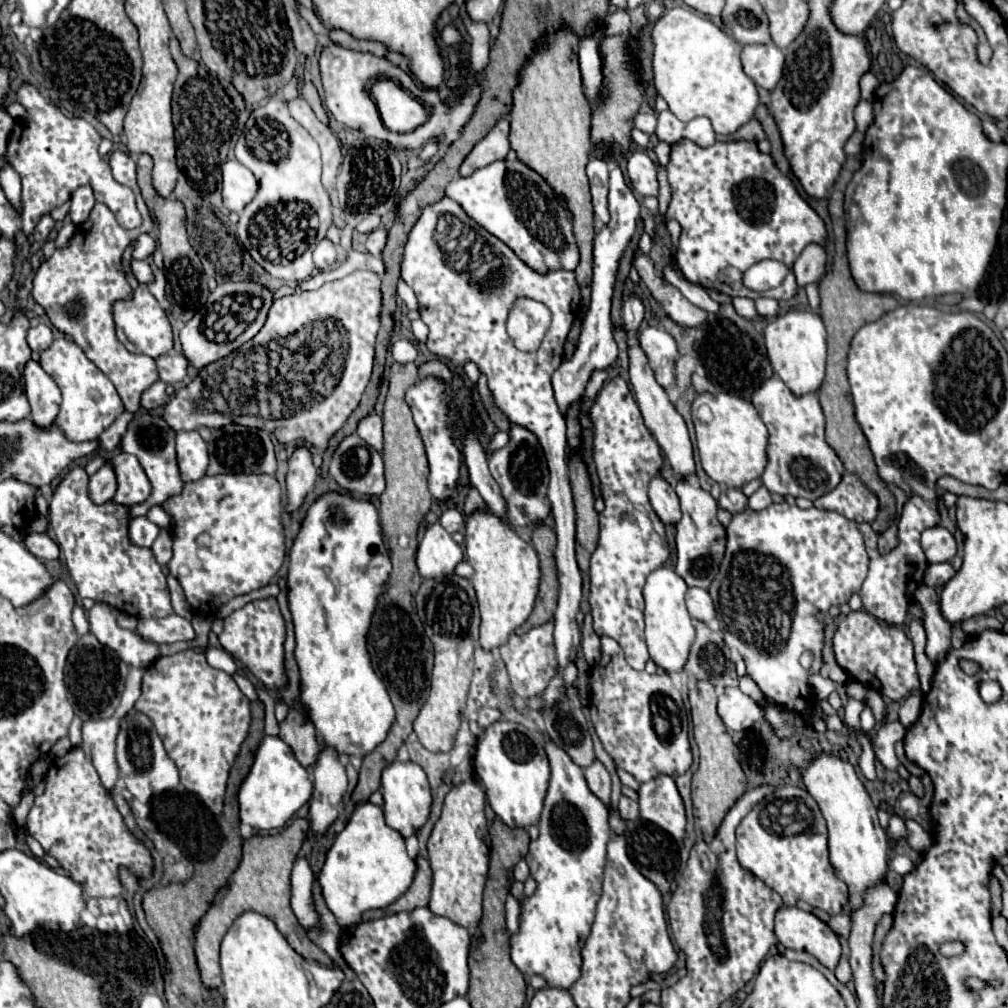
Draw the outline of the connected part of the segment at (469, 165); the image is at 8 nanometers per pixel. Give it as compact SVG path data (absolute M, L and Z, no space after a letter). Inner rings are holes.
M500 120L476 146L474 150L466 156L466 160L460 166L460 174L468 176L474 170L488 166L496 160L504 160L508 150L510 150L510 142L508 142L508 134L510 134L510 120Z

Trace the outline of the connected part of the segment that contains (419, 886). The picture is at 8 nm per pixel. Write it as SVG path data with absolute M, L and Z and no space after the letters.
M416 858L416 866L418 870L416 870L412 886L394 904L388 906L388 912L402 912L402 910L414 910L418 906L428 906L432 872L426 858Z

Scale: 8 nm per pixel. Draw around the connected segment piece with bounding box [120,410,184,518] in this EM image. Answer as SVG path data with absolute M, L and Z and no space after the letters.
M140 410L130 422L126 432L122 434L120 440L120 448L126 454L134 454L138 458L138 462L142 464L146 476L152 482L152 496L144 502L144 504L136 504L132 508L128 508L128 518L136 518L136 516L144 516L152 506L168 500L170 496L178 494L184 486L180 474L178 474L178 466L176 466L176 450L174 450L174 440L176 440L176 432L168 426L168 422L164 422L164 416L158 412L150 412L150 410Z

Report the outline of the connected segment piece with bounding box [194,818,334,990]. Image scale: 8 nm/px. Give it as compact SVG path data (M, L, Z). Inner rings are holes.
M296 818L286 830L282 830L280 834L274 836L252 836L248 840L244 840L244 854L242 854L242 862L236 868L236 872L232 874L228 886L216 896L216 900L212 902L212 906L208 908L208 912L202 916L198 930L196 930L196 962L198 962L198 970L200 970L200 978L204 982L206 988L220 988L222 986L222 978L220 978L220 940L226 934L228 926L234 922L236 916L240 916L246 910L254 910L266 918L270 918L276 928L282 932L282 936L288 940L288 944L306 960L316 960L324 966L334 966L332 958L328 958L328 954L324 954L324 950L320 950L320 946L316 946L314 942L308 942L308 936L304 932L304 928L298 924L292 908L290 908L290 872L292 872L292 864L298 856L298 850L302 848L302 842L308 834L308 820L304 818Z

